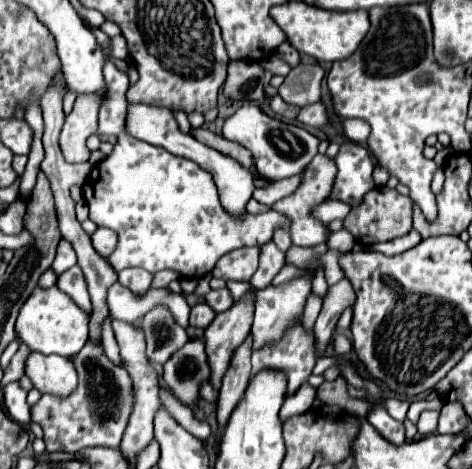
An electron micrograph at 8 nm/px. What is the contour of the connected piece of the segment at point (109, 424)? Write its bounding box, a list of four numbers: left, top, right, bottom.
[31,340,133,452]

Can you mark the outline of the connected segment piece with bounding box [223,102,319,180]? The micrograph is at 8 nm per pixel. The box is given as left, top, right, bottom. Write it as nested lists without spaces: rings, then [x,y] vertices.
[[[246,102],[231,118],[225,120],[223,136],[251,150],[259,174],[269,180],[281,180],[285,176],[301,174],[317,154],[319,138],[295,124],[287,124],[267,116],[257,103],[251,103],[254,102]]]

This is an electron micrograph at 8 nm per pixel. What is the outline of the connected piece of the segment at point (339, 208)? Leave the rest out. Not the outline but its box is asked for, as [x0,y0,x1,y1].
[315,200,351,224]

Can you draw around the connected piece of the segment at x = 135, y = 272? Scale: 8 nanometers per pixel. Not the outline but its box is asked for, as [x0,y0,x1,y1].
[119,268,153,296]

